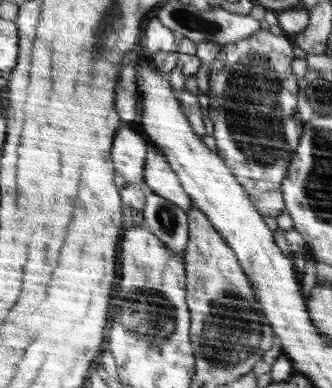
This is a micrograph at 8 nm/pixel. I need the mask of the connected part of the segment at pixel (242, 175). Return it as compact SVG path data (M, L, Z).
M258 30L258 32L247 36L239 41L224 45L218 54L218 58L209 65L209 97L208 115L213 120L214 132L213 136L216 140L216 152L226 161L227 167L234 173L236 180L246 189L252 204L255 205L264 216L278 216L285 210L286 202L283 200L282 182L287 176L288 168L292 163L292 158L295 156L296 149L301 142L303 134L304 122L298 116L298 108L296 108L296 94L300 92L298 88L298 80L296 76L292 76L292 60L294 60L294 52L292 52L292 42L288 38L284 38L284 33L281 35L270 34L270 30Z

